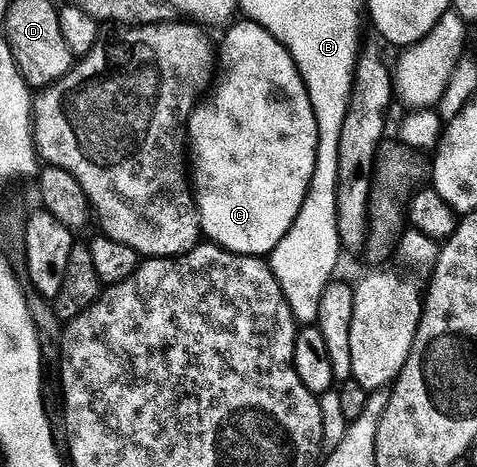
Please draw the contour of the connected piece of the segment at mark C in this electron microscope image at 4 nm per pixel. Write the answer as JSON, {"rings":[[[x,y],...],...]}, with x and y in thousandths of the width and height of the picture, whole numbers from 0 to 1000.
{"rings":[[[528,45],[512,47],[491,47],[470,69],[470,73],[474,71],[472,86],[459,92],[459,167],[453,171],[436,210],[415,221],[413,231],[405,236],[403,246],[396,251],[392,306],[400,317],[400,398],[409,411],[413,454],[421,467],[421,490],[428,510],[440,520],[455,522],[470,537],[491,537],[497,546],[556,550],[579,533],[585,516],[593,516],[593,507],[610,490],[614,475],[627,465],[631,441],[644,422],[662,362],[671,285],[665,274],[665,253],[660,251],[660,233],[648,206],[648,193],[627,156],[623,133],[610,122],[610,113],[577,77],[560,71],[560,62],[551,62],[541,49]]]}

